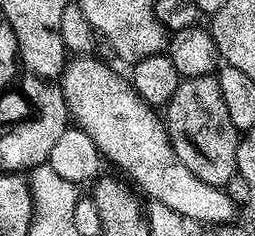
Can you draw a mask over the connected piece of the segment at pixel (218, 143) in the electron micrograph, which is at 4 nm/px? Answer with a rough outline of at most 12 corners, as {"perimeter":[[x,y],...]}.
{"perimeter":[[213,73],[163,109],[175,155],[203,183],[238,176],[239,130]]}

